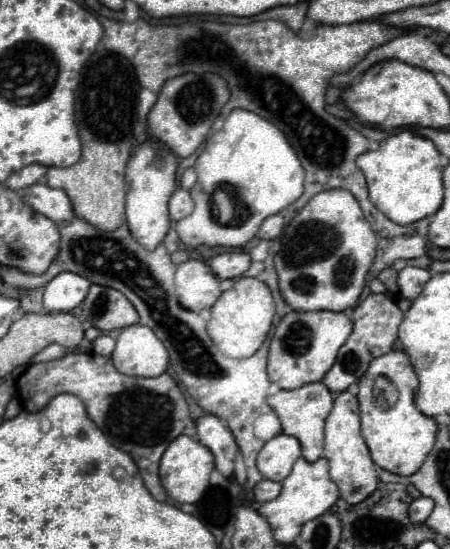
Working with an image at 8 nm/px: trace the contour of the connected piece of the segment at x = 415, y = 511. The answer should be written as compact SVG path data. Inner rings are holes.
M420 497L420 499L412 501L408 513L410 513L410 519L414 523L424 523L426 517L432 513L432 509L434 509L434 501L428 497Z

